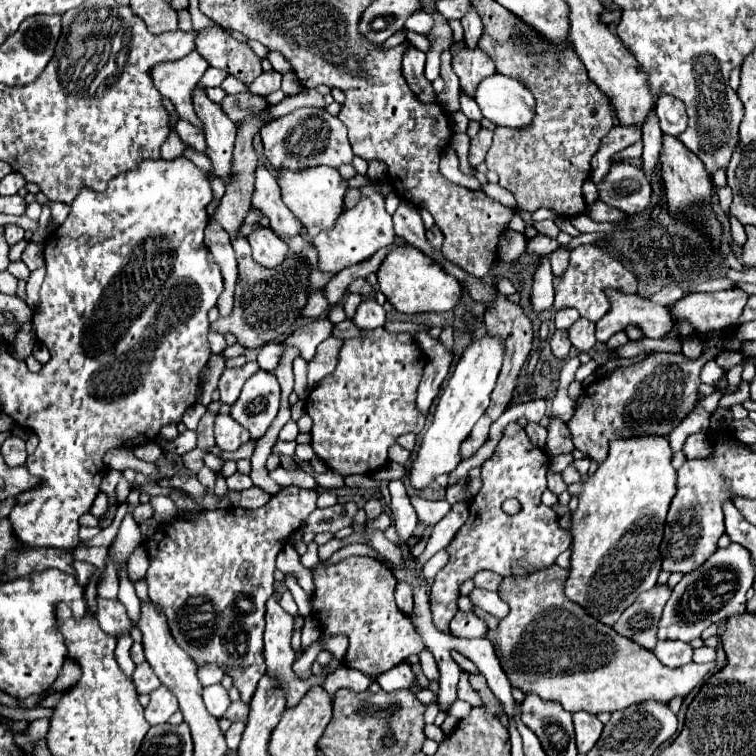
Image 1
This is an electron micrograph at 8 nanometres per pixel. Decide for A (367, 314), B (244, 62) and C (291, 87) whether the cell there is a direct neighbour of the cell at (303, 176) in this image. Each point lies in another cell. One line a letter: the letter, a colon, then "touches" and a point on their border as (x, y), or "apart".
A: apart
B: apart
C: apart

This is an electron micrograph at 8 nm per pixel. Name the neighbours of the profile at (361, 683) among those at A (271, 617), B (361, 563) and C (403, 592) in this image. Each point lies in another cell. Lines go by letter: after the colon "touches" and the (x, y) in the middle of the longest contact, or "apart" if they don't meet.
A: touches (330, 673)
B: touches (359, 670)
C: apart

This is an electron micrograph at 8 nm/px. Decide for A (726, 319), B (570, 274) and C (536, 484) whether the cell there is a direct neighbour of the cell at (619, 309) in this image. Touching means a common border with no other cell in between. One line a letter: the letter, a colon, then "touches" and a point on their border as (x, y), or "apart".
A: touches (671, 325)
B: touches (608, 298)
C: apart

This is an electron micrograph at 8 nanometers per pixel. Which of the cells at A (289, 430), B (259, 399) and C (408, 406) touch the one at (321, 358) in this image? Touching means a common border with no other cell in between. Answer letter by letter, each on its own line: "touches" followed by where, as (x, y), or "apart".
A: apart
B: apart
C: touches (332, 370)

